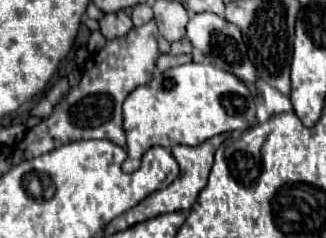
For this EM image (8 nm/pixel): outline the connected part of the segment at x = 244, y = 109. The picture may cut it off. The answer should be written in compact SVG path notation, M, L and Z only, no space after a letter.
M188 63L172 67L164 73L156 73L154 79L142 87L136 87L128 99L124 101L124 131L128 141L128 159L122 165L124 173L134 173L138 165L142 163L142 155L150 147L164 147L172 149L174 145L202 145L214 135L228 133L228 131L246 131L258 123L256 119L256 97L254 93L238 79L234 73L218 69L216 65L204 65L204 63Z

